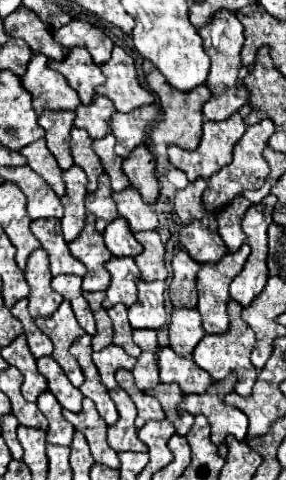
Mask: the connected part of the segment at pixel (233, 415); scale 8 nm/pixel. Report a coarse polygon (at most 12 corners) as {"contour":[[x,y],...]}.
{"contour":[[216,385],[184,395],[180,407],[204,415],[226,457],[226,435],[246,439],[248,417],[226,405]]}

